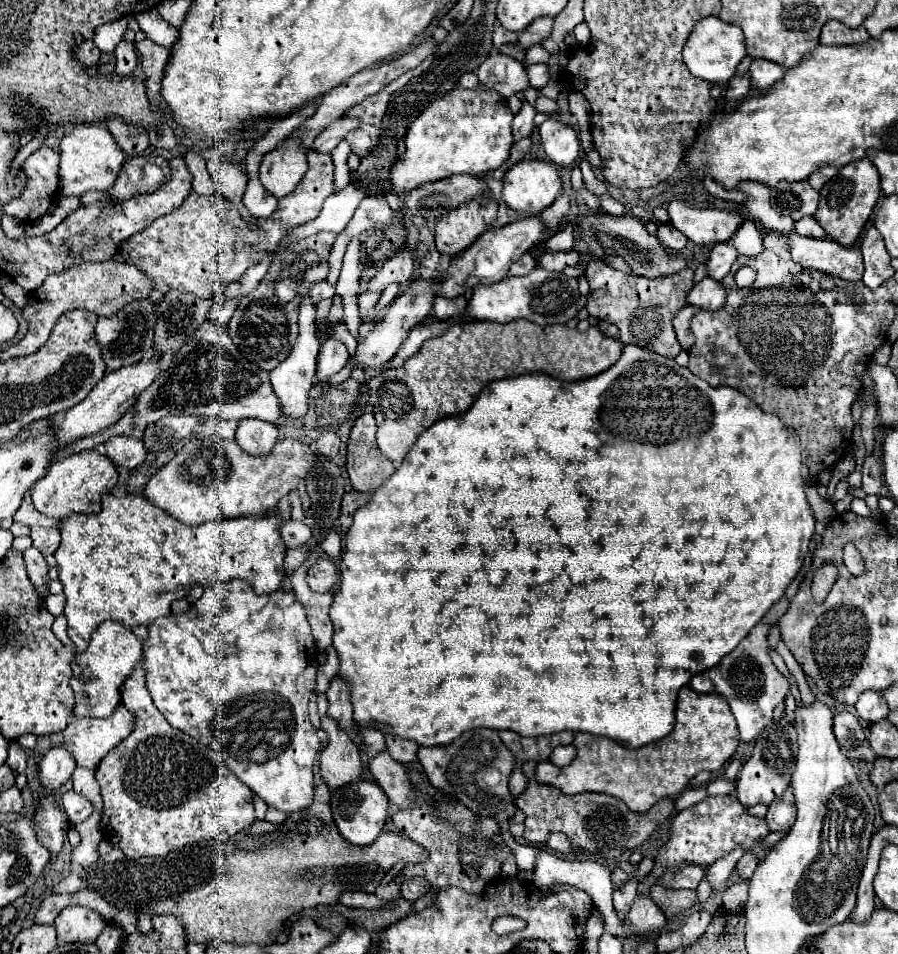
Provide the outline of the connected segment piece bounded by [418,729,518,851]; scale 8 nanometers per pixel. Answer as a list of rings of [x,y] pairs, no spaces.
[[[476,729],[476,731],[462,733],[458,739],[454,739],[448,745],[442,745],[442,747],[420,747],[418,761],[420,761],[428,781],[436,789],[452,795],[454,799],[464,803],[476,815],[494,817],[500,823],[502,841],[512,851],[518,849],[518,843],[514,841],[514,837],[508,831],[508,827],[510,827],[508,821],[516,809],[514,797],[508,791],[508,777],[514,767],[514,755],[500,741],[500,737],[494,729]]]

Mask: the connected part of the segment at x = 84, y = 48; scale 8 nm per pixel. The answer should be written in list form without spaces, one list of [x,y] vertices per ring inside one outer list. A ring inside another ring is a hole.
[[[84,41],[76,47],[74,55],[78,57],[78,61],[84,63],[84,67],[92,67],[98,63],[100,59],[100,49],[94,45],[94,41]]]

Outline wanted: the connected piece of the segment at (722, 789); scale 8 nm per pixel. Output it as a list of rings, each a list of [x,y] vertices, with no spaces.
[[[724,777],[714,779],[714,781],[710,781],[710,783],[706,785],[708,795],[728,795],[732,789],[734,789],[734,783],[732,783],[732,781],[726,781]]]

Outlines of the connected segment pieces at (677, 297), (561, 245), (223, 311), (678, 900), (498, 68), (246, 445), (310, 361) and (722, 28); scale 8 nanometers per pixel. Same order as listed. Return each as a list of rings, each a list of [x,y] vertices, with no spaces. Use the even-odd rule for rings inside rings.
[[[592,257],[586,265],[586,277],[590,283],[586,311],[598,319],[604,319],[618,327],[618,339],[624,345],[644,347],[664,357],[676,357],[682,347],[676,339],[672,319],[688,305],[688,291],[694,287],[694,271],[682,269],[674,275],[644,279],[616,271],[604,263],[602,257]]]
[[[566,227],[566,229],[558,231],[556,235],[552,235],[546,241],[544,249],[552,249],[552,251],[570,251],[570,249],[574,249],[574,235],[570,233],[570,227]]]
[[[240,297],[234,299],[234,301],[226,301],[226,303],[222,303],[222,305],[214,305],[214,309],[210,311],[210,317],[208,317],[208,319],[216,321],[216,323],[220,323],[220,325],[226,325],[226,323],[230,321],[230,315],[232,315],[232,313],[236,311],[236,307],[238,307],[238,301],[240,301]]]
[[[656,883],[654,887],[650,887],[650,897],[664,911],[664,915],[672,919],[692,907],[698,899],[698,893],[694,889],[666,889]]]
[[[492,53],[476,71],[480,83],[492,87],[502,97],[512,97],[518,91],[524,91],[530,87],[528,73],[524,65],[512,57],[506,57],[502,53]]]
[[[260,419],[238,421],[236,441],[248,455],[268,455],[278,441],[278,429],[272,423]]]
[[[306,291],[300,299],[300,333],[298,333],[298,339],[292,347],[292,353],[276,367],[270,371],[270,383],[272,383],[272,389],[274,393],[278,395],[282,407],[284,407],[284,415],[290,415],[290,417],[304,417],[306,411],[308,411],[308,405],[310,405],[310,389],[314,387],[314,377],[316,377],[316,369],[318,369],[318,351],[320,351],[320,343],[318,339],[314,337],[314,319],[316,319],[316,307],[310,299],[310,291]]]
[[[704,17],[694,25],[694,31],[690,33],[690,37],[684,45],[682,55],[684,55],[684,63],[686,63],[688,71],[694,77],[700,77],[710,83],[726,83],[734,75],[738,63],[746,55],[742,29],[738,25],[724,23],[720,17]]]

